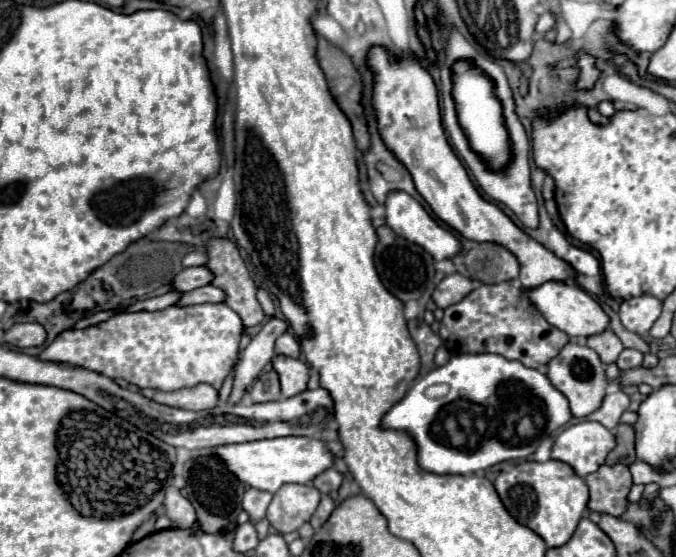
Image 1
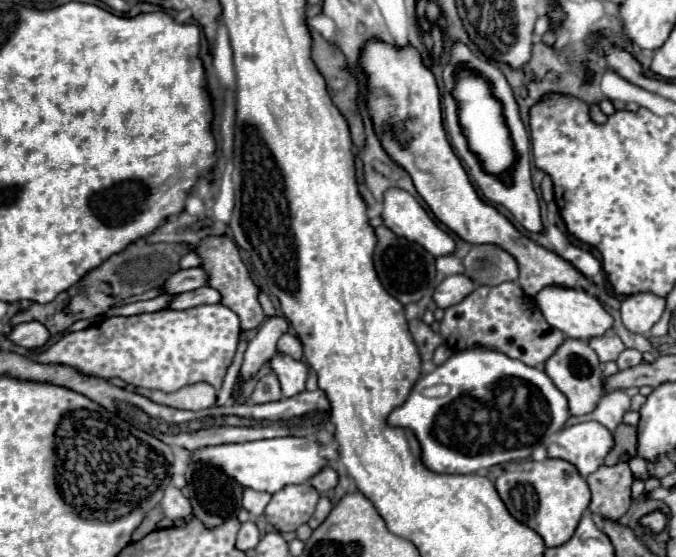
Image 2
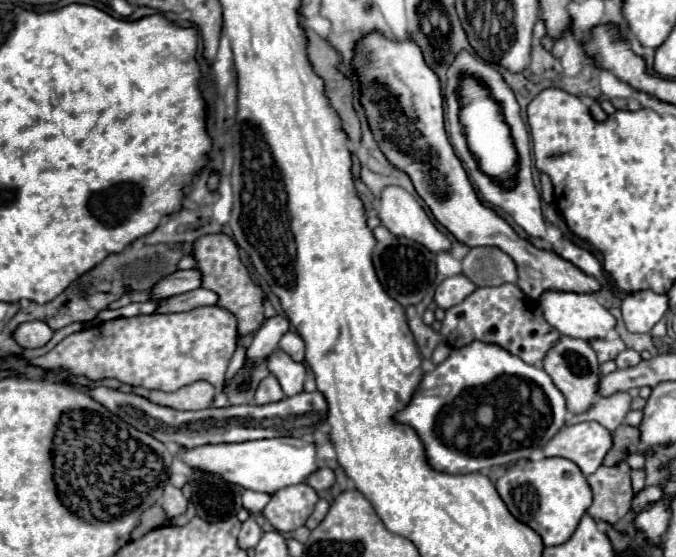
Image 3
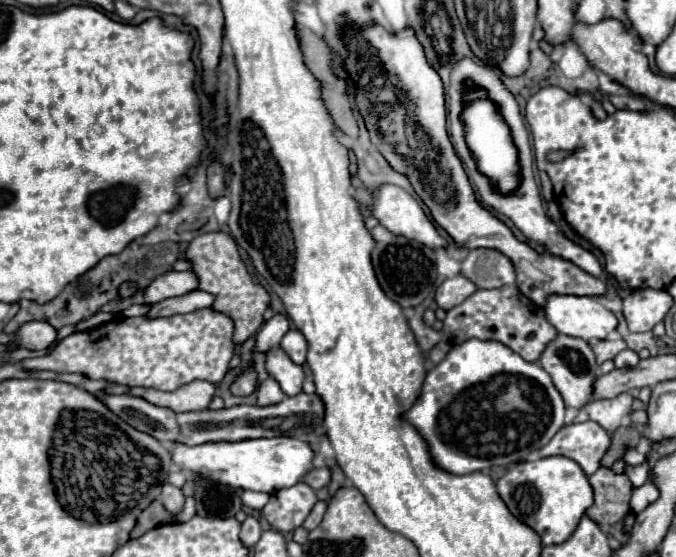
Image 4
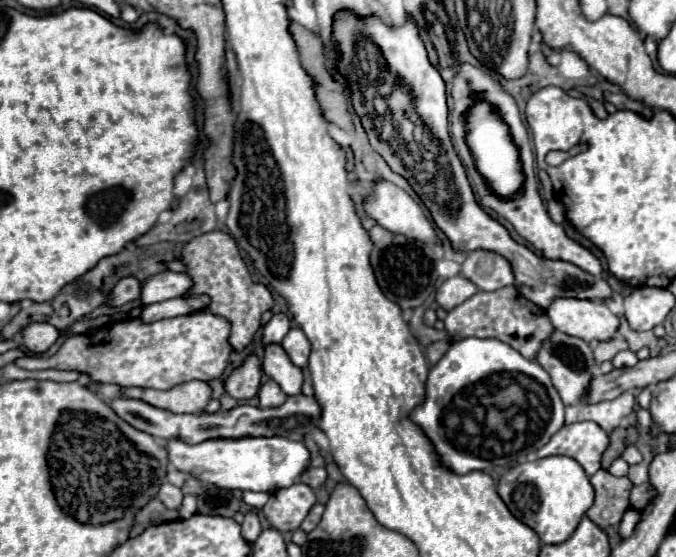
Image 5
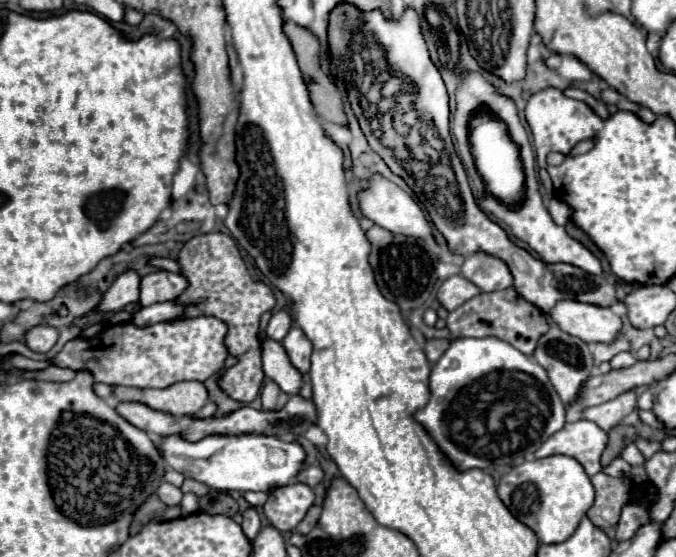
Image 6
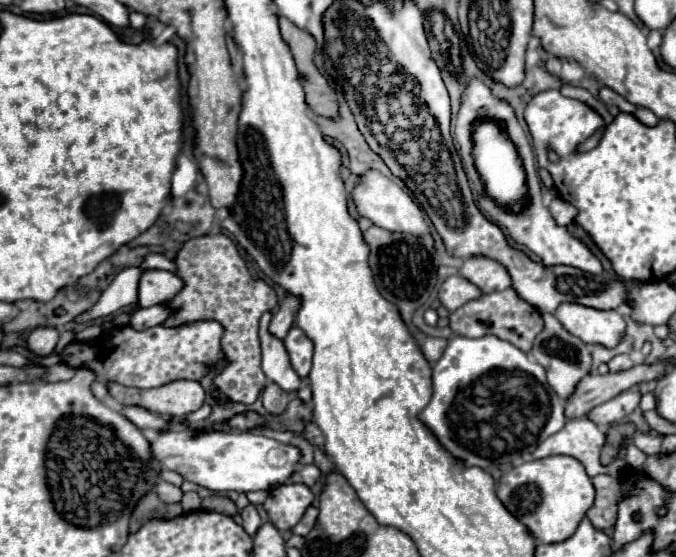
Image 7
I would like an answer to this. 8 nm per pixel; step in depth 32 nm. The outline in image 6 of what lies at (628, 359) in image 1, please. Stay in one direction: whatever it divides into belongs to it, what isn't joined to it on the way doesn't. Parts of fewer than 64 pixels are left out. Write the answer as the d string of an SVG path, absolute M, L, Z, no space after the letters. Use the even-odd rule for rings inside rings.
M622 352L622 354L616 354L616 356L610 360L610 366L612 366L612 370L630 368L632 364L636 364L636 360L630 356L630 352Z

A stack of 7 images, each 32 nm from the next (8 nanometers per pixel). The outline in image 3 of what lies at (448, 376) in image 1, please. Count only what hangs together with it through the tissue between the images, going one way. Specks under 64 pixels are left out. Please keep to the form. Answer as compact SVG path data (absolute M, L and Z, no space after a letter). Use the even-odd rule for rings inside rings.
M474 340L462 348L454 348L442 364L422 378L412 402L396 414L396 420L410 424L418 432L434 470L470 474L518 462L528 458L532 450L544 448L566 422L566 402L544 368L526 364L522 358L510 354L498 344Z

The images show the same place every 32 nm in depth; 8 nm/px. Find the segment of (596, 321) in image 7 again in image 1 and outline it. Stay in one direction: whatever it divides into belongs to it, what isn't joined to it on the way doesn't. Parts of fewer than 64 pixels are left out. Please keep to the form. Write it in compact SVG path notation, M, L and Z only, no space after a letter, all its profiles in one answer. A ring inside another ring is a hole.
M548 282L526 294L536 304L536 308L542 312L542 316L548 320L548 324L566 332L570 338L590 338L590 336L602 334L606 328L610 328L610 316L602 310L602 306L590 294L586 294L576 284Z

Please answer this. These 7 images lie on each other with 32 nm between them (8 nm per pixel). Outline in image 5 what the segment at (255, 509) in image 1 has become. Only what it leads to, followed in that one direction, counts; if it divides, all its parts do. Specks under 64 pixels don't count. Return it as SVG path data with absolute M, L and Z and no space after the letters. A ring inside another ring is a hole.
M244 492L244 496L242 496L242 500L250 506L250 508L262 508L264 504L266 504L266 500L268 500L268 494L266 492Z

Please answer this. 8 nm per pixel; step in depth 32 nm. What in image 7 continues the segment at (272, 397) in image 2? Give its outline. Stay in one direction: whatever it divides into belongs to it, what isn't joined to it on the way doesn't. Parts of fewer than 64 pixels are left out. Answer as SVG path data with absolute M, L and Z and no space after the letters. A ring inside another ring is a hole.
M270 382L262 392L262 402L268 414L282 414L290 402L290 394L284 392L278 384Z

